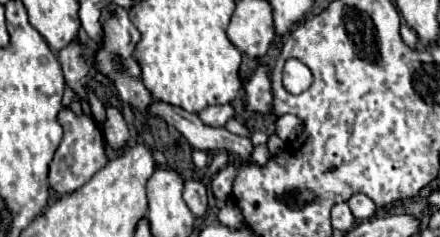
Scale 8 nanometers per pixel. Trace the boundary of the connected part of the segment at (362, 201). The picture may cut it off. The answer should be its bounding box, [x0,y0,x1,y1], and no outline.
[347,194,375,220]

